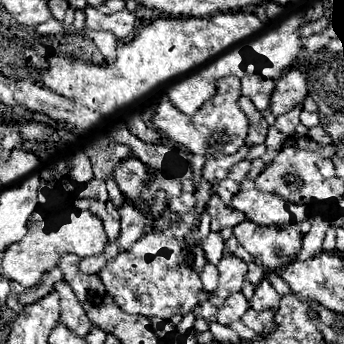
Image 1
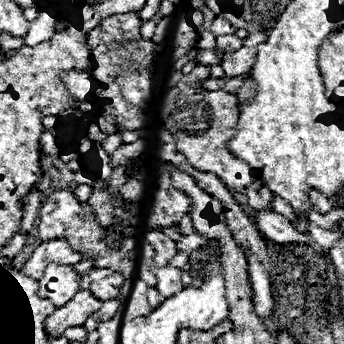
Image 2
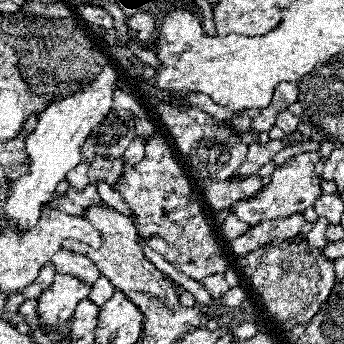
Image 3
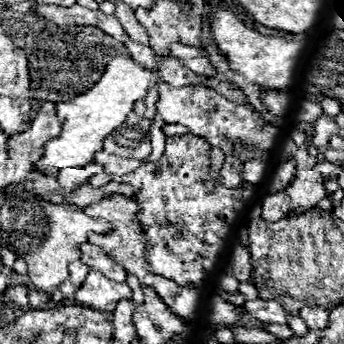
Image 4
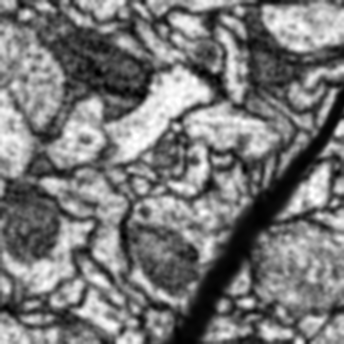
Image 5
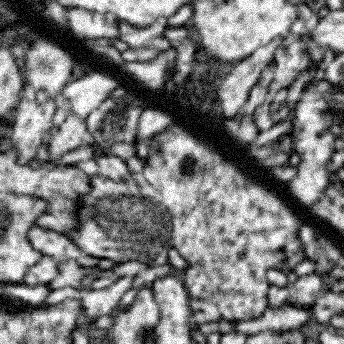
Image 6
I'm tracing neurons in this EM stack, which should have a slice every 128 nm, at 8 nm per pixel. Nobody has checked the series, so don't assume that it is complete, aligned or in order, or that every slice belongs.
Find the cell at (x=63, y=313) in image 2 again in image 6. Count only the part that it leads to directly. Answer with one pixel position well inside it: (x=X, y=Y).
(x=90, y=278)

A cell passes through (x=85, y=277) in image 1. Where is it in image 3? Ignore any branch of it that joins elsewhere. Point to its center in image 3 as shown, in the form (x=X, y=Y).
(x=165, y=319)

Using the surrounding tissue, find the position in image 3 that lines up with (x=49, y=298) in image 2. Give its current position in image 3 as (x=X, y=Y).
(x=68, y=342)

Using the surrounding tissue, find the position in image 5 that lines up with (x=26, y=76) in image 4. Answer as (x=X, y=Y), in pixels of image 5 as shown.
(x=66, y=88)

